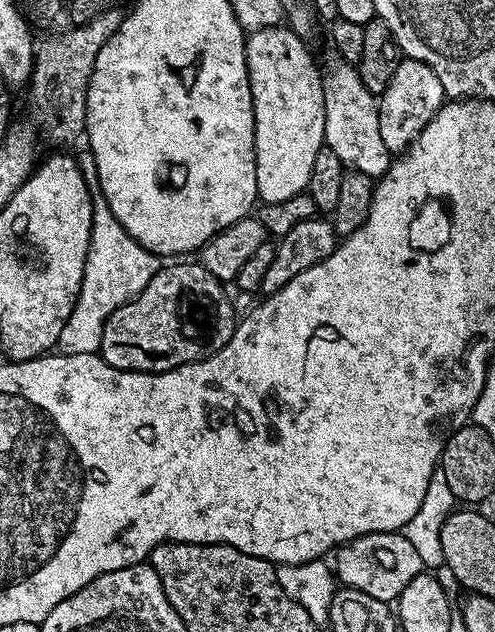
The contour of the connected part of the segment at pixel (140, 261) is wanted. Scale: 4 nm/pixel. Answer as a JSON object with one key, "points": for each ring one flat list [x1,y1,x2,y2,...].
{"points":[[83,147,83,150,77,153,77,160,79,162,79,169,83,173,85,183,89,187,89,195,93,203,93,227,91,228,89,255,85,259,85,275,81,283,79,298,73,307,73,311,69,315,69,319,65,323,65,327,61,327,61,335,59,336,58,348,69,355,99,353,99,348,101,347,101,331,105,327,109,315,113,315,113,311,117,311,117,307,129,303,141,291,145,291,149,279,153,279,153,275,157,275,157,271,161,267,160,258,156,257,154,253,145,251,145,247,141,247,141,243,137,243,137,241,125,231,125,227,121,227,121,223,117,223,113,211,109,211,109,203,105,203,103,192,101,191,101,183,97,175,97,163,93,159,90,148]]}

